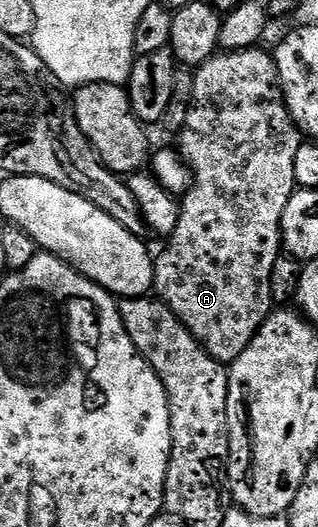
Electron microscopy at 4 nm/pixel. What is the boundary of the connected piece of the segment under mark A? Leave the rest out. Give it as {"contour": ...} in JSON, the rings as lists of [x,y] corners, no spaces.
{"contour":[[[263,46],[243,48],[239,52],[220,51],[194,69],[193,81],[194,88],[187,105],[186,119],[181,124],[183,133],[180,134],[179,144],[177,144],[178,151],[183,160],[186,161],[193,179],[191,187],[181,197],[179,221],[175,227],[175,233],[166,241],[167,249],[160,256],[154,257],[155,283],[153,292],[165,306],[169,306],[169,310],[173,310],[173,314],[177,314],[177,318],[191,331],[193,338],[197,338],[197,342],[201,342],[203,349],[220,364],[227,366],[247,349],[249,342],[253,342],[257,330],[267,321],[267,317],[273,311],[271,299],[273,262],[277,262],[277,258],[281,255],[283,243],[281,214],[285,214],[285,206],[289,203],[289,198],[297,187],[293,174],[293,158],[297,158],[297,150],[301,143],[301,129],[291,117],[291,112],[287,109],[287,103],[283,100],[282,91],[279,89],[279,75],[277,74],[275,57],[268,49],[266,52]]]}

